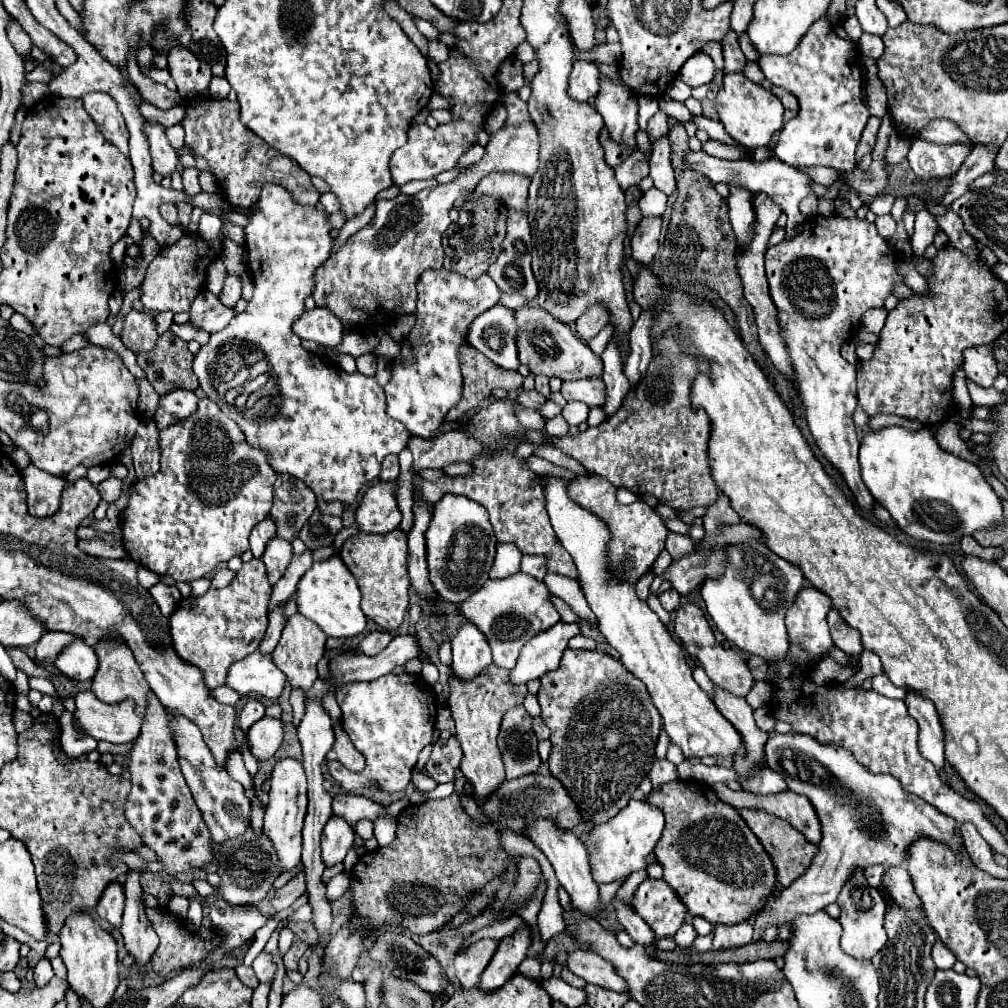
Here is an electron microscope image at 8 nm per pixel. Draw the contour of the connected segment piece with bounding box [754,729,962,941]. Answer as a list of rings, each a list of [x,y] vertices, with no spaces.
[[[768,731],[766,765],[784,777],[788,789],[810,799],[822,825],[822,841],[818,843],[818,855],[810,869],[788,889],[782,889],[778,903],[756,919],[754,941],[760,939],[766,925],[782,925],[794,915],[822,911],[830,903],[836,903],[842,885],[856,867],[874,863],[888,863],[890,867],[900,865],[910,843],[918,837],[938,839],[954,851],[962,847],[962,835],[954,819],[942,815],[936,807],[924,803],[924,799],[904,791],[898,779],[874,775],[852,759],[848,751],[822,745],[810,735]]]

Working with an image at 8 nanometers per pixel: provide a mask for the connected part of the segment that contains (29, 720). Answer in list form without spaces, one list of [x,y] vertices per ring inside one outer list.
[[[16,709],[14,711],[14,727],[16,733],[22,733],[22,731],[26,731],[30,725],[34,723],[34,717],[30,715],[30,713],[26,713],[26,711],[20,711],[20,709]]]

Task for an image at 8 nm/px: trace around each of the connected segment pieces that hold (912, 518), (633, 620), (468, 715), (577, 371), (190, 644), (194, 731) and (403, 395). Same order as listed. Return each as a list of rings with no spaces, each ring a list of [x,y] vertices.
[[[954,421],[940,423],[934,437],[928,427],[906,431],[904,427],[894,425],[880,431],[868,431],[858,449],[862,481],[872,497],[894,517],[908,537],[936,545],[950,545],[960,541],[962,535],[972,535],[990,525],[1002,525],[998,495],[986,483],[978,467],[966,459],[972,459],[972,451],[962,441],[960,425]]]
[[[546,477],[546,507],[552,527],[562,547],[574,557],[580,575],[580,587],[590,609],[598,617],[600,633],[620,653],[622,665],[646,685],[656,709],[662,715],[662,725],[666,725],[664,729],[670,737],[670,743],[680,747],[686,759],[706,755],[734,757],[736,753],[742,753],[738,731],[720,715],[710,697],[692,679],[692,669],[684,661],[682,645],[672,639],[670,631],[660,623],[658,615],[636,597],[634,585],[620,583],[620,579],[608,573],[604,553],[610,533],[594,513],[584,511],[574,501],[570,501],[566,495],[566,485],[568,481],[564,479]]]
[[[494,665],[486,667],[486,671],[482,671],[482,675],[478,675],[478,679],[472,679],[472,681],[458,681],[450,677],[450,697],[444,699],[444,695],[440,695],[440,699],[450,707],[452,717],[456,721],[456,729],[458,729],[456,737],[464,753],[460,769],[470,779],[472,793],[478,805],[484,805],[486,799],[506,779],[496,737],[498,737],[500,721],[506,709],[522,705],[524,697],[526,697],[526,685],[512,685],[508,681],[508,671],[502,671],[500,667],[494,667]]]
[[[524,305],[514,309],[514,317],[518,323],[516,333],[516,347],[518,359],[526,365],[534,375],[558,377],[562,381],[570,379],[584,379],[584,377],[600,377],[602,375],[602,361],[590,351],[590,347],[576,339],[572,329],[558,319],[554,319],[546,309]]]
[[[252,559],[240,567],[230,585],[224,589],[208,589],[202,597],[194,599],[190,607],[184,603],[172,613],[172,647],[182,661],[204,673],[206,687],[214,689],[224,685],[228,667],[260,647],[268,627],[266,599],[270,599],[270,591],[272,587],[268,585],[264,563],[260,559]]]
[[[166,711],[166,715],[168,715],[170,735],[172,735],[172,741],[178,751],[180,769],[186,777],[186,783],[190,787],[206,825],[210,827],[210,835],[212,835],[214,843],[224,843],[232,837],[242,835],[250,825],[250,801],[244,794],[244,787],[238,781],[234,781],[222,765],[216,763],[214,755],[210,753],[208,745],[202,739],[200,729],[190,719],[186,719],[182,715],[174,715],[170,711]]]
[[[446,269],[422,273],[418,281],[416,325],[402,341],[402,353],[392,361],[392,379],[384,387],[388,415],[400,421],[410,435],[432,439],[444,423],[446,413],[460,401],[462,375],[458,347],[466,343],[466,325],[482,311],[494,307],[498,299],[500,291],[488,275],[472,281]]]

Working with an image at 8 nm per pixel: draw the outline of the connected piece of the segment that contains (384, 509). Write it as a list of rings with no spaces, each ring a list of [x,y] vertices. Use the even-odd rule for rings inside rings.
[[[374,483],[356,509],[356,527],[364,533],[388,533],[398,529],[400,511],[394,503],[396,483]]]

